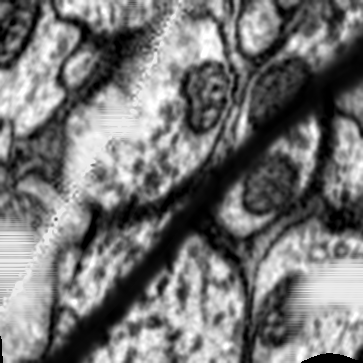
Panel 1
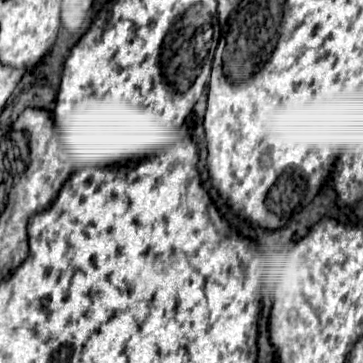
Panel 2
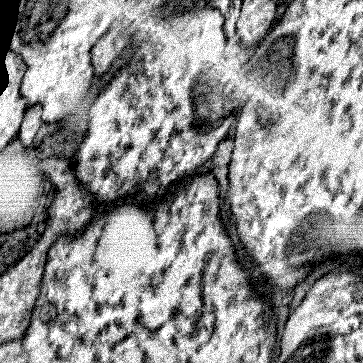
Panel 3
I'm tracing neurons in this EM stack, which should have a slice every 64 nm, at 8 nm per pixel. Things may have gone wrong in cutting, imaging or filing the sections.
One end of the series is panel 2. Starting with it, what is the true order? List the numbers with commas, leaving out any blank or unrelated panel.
2, 3, 1

